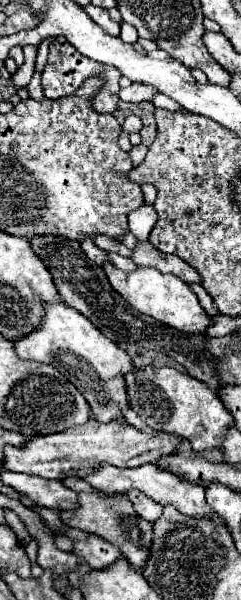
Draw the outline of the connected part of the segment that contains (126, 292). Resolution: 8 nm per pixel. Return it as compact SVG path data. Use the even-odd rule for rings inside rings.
M104 264L104 272L112 284L112 288L130 304L134 306L140 314L152 316L156 322L170 326L180 332L188 334L204 334L206 328L212 324L212 318L204 312L200 306L196 294L190 290L186 282L176 278L174 274L162 274L158 270L148 270L148 268L138 268L136 272L124 272L116 268L114 264Z

